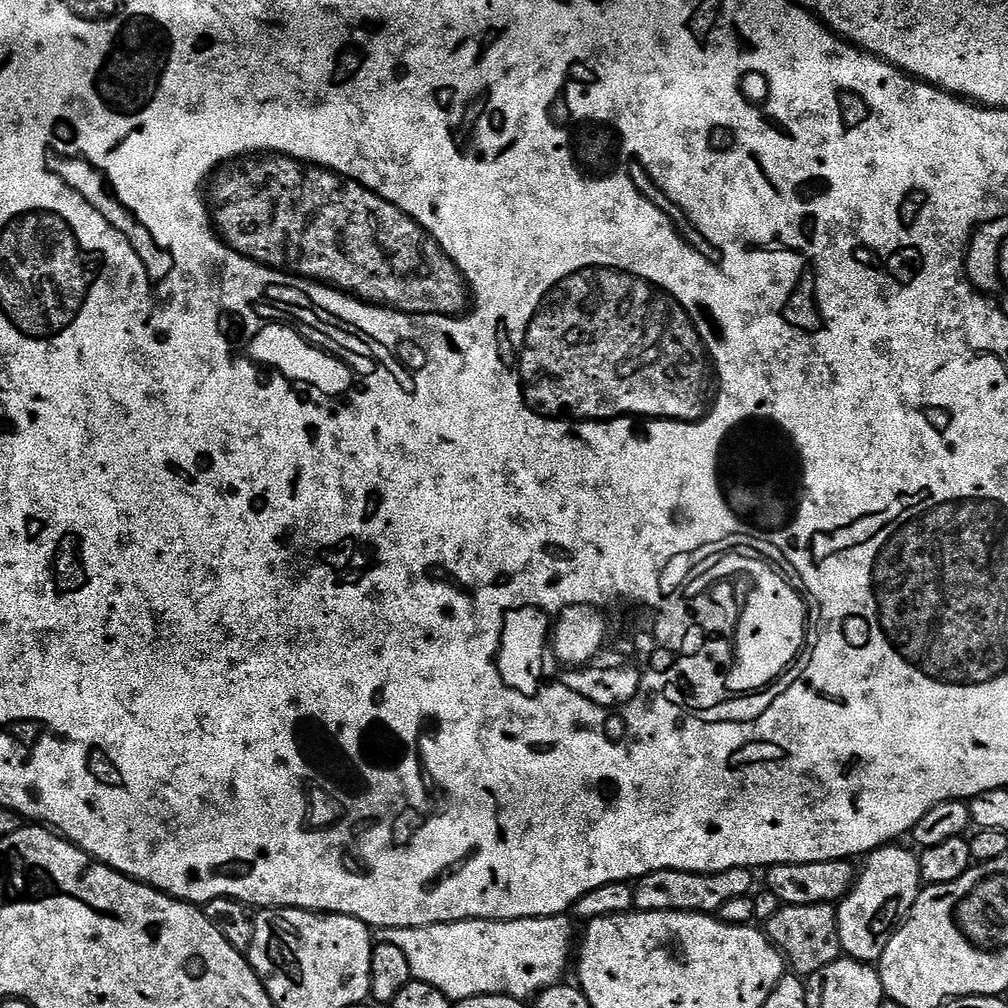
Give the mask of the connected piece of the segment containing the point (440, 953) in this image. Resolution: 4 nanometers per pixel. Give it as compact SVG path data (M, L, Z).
M567 915L540 916L536 920L459 920L453 924L431 924L421 928L378 928L374 932L376 944L398 946L406 962L410 962L412 979L421 980L434 990L442 990L453 1002L479 996L513 996L525 1002L561 983L568 955L573 955L573 921Z

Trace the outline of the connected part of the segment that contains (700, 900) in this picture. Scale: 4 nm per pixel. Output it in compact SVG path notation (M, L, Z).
M731 868L721 872L687 872L686 870L658 870L635 881L632 893L638 912L702 912L719 913L720 907L734 898L742 898L753 891L751 868Z

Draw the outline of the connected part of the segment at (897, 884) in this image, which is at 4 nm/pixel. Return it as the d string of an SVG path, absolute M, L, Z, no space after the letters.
M885 846L867 853L852 891L839 901L840 947L845 957L865 962L879 961L890 938L904 923L909 910L920 897L920 858L908 848Z

